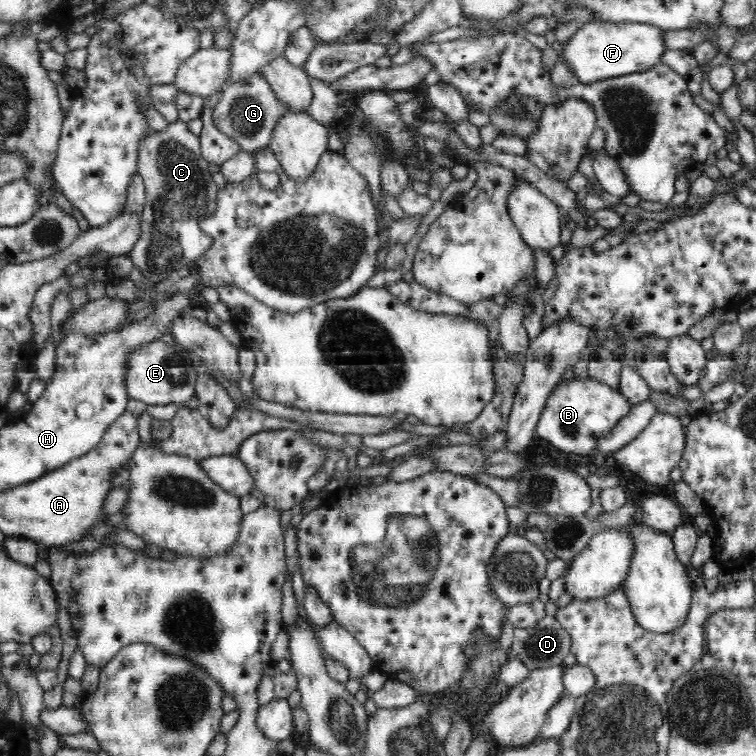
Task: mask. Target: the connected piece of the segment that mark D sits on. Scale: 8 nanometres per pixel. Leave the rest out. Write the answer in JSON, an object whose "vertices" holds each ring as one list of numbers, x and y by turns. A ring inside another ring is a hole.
{"vertices":[[544,616,534,628,516,628,510,656,521,660,531,671,563,665,570,654,572,639,556,617]]}

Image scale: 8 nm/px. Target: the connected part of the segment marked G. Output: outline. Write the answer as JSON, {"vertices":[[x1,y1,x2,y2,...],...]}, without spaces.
{"vertices":[[259,72,228,84,220,95,220,100,212,112,215,127,234,139,242,151,254,152,258,148,268,147,277,123,290,112,290,107,278,99]]}

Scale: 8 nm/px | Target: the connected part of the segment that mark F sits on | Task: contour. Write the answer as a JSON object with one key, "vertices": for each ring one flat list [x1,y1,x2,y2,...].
{"vertices":[[601,20,583,24,562,47,559,60,566,61,579,82,584,84,650,70,652,66,661,63,660,58,667,49,664,45,664,30,660,27,640,22]]}

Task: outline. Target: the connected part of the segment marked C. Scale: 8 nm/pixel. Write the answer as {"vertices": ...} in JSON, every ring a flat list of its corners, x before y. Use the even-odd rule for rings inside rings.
{"vertices":[[180,120,170,123,166,131,150,130,150,134,146,134,140,140,137,165,138,173,146,187,146,202,141,214,138,240,128,256,142,276,148,278,150,282,157,284,162,280,176,281,179,278,176,272,184,266,188,267,192,260,204,254,213,243,213,239,204,232,198,231,194,224,198,219,212,216,216,212,219,188,212,179,210,163,202,157,200,137,188,130,187,123]]}

